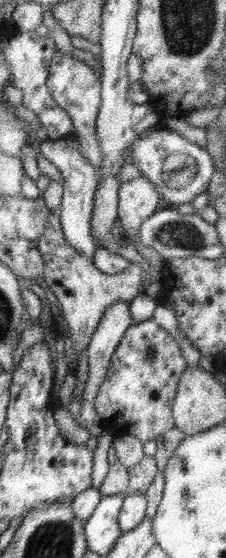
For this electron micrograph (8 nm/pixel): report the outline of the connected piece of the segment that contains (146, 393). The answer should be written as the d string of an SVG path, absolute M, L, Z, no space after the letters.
M152 318L131 323L96 392L94 411L102 420L103 430L113 436L132 434L145 443L173 428L172 404L180 374L187 365L179 343Z

